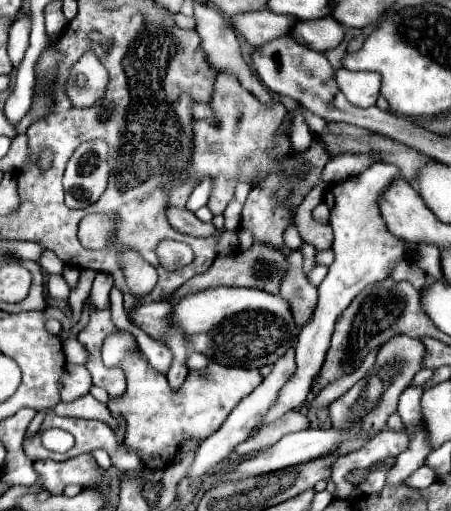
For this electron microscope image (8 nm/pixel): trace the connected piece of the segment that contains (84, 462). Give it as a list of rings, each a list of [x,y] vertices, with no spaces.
[[[77,455],[73,459],[67,461],[53,461],[53,459],[45,459],[45,461],[35,461],[35,471],[39,475],[39,485],[43,485],[51,495],[61,495],[63,489],[67,485],[79,485],[79,487],[99,487],[105,485],[105,473],[99,471],[99,465],[95,461],[93,455]]]

